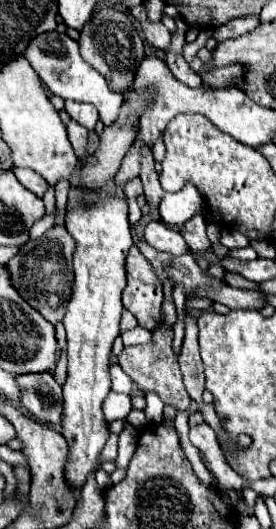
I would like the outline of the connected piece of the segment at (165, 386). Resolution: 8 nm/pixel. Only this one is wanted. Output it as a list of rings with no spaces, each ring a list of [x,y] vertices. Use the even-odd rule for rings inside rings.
[[[157,326],[153,330],[153,340],[149,344],[123,348],[123,354],[119,356],[119,364],[141,392],[157,394],[163,400],[163,404],[169,404],[175,410],[187,410],[191,406],[191,398],[183,386],[183,378],[177,364],[177,354],[173,352],[171,342],[173,342],[173,330],[165,326]]]

